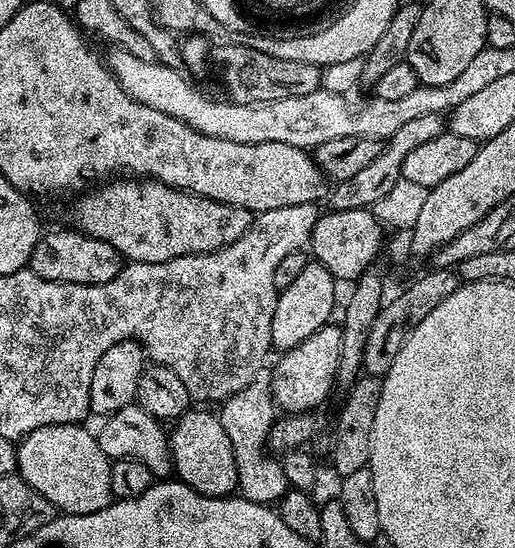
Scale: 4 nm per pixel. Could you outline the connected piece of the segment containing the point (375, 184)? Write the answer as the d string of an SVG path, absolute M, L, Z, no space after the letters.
M439 114L421 116L402 124L402 128L398 128L398 132L394 132L394 136L390 136L381 145L380 154L374 156L374 160L370 160L370 164L366 164L366 168L362 168L356 175L350 176L350 180L335 183L329 189L326 195L326 202L329 202L327 205L333 210L366 210L376 205L378 200L388 195L400 181L400 169L406 162L406 156L410 156L410 152L414 152L414 148L426 144L426 140L434 140L434 136L445 133L445 130L445 119Z

